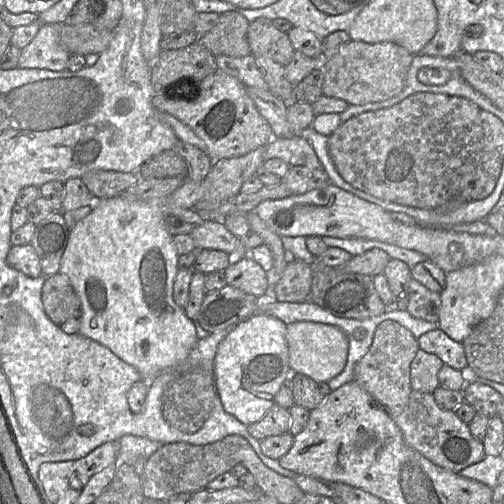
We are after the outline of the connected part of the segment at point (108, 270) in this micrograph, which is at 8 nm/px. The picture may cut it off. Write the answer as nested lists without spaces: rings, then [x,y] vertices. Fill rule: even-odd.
[[[185,179],[170,195],[151,201],[129,200],[124,195],[95,199],[92,211],[69,232],[59,272],[65,275],[81,303],[79,334],[107,347],[135,367],[147,384],[163,370],[185,361],[198,341],[196,326],[173,299],[178,256],[165,218],[174,208],[194,209],[204,196],[201,182]]]

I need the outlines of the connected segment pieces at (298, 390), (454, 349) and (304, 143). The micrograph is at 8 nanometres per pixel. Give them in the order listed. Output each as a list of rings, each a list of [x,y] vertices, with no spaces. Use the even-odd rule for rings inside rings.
[[[291,374],[291,385],[294,404],[308,411],[320,405],[331,392],[326,382],[317,382],[310,377],[299,374]]]
[[[440,328],[422,334],[417,340],[421,350],[437,355],[446,365],[457,370],[468,366],[463,343],[454,341]]]
[[[303,135],[273,138],[264,146],[264,159],[279,158],[292,166],[324,169],[310,142]]]

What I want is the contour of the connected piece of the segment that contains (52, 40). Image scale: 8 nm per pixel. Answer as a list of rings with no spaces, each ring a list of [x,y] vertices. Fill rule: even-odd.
[[[41,24],[32,41],[21,49],[18,68],[68,70],[70,55],[62,45],[58,24]]]

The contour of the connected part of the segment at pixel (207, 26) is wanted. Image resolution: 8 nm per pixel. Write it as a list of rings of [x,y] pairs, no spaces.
[[[227,11],[222,14],[215,12],[199,12],[195,16],[195,31],[199,35],[197,42],[205,46],[213,55],[244,57],[250,54],[248,28],[250,23],[238,12]]]

